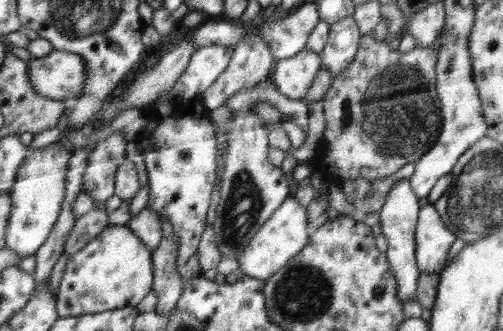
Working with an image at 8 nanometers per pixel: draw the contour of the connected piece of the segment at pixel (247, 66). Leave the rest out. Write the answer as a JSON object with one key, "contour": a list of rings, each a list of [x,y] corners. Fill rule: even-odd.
{"contour":[[[246,36],[233,48],[230,62],[225,71],[203,93],[203,105],[209,111],[221,107],[226,99],[233,97],[242,89],[254,88],[258,85],[258,81],[262,81],[262,79],[266,79],[266,75],[270,75],[270,69],[274,65],[274,59],[269,51],[269,46],[260,39],[260,36]]]}

